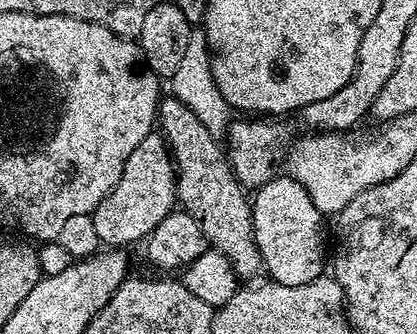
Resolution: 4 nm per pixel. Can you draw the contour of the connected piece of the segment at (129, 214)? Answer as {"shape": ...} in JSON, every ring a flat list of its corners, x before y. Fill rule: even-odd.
{"shape":[[152,134,129,154,125,170,117,186,95,207,93,226,97,226,97,238,103,246,128,246,134,240,142,241,176,207,175,166,171,150,162,135]]}

